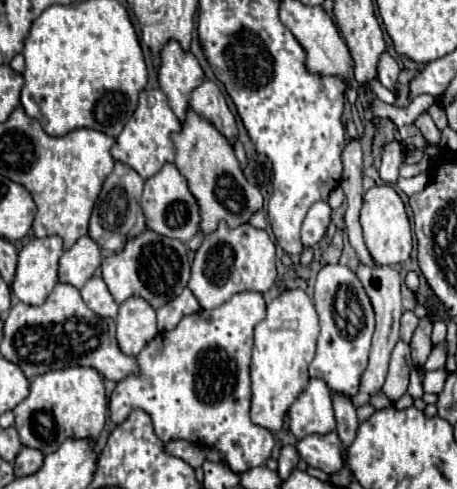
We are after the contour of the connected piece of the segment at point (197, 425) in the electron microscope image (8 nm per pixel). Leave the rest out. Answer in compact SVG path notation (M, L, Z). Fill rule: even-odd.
M242 291L236 293L228 303L212 309L186 315L178 327L164 337L158 335L138 355L140 375L126 377L120 381L109 399L110 419L122 423L132 409L144 409L154 425L156 435L168 443L170 439L186 439L196 445L214 445L224 453L226 465L234 473L244 473L250 467L264 465L274 447L274 435L252 423L250 419L250 351L252 351L252 329L266 317L266 303L262 293Z

